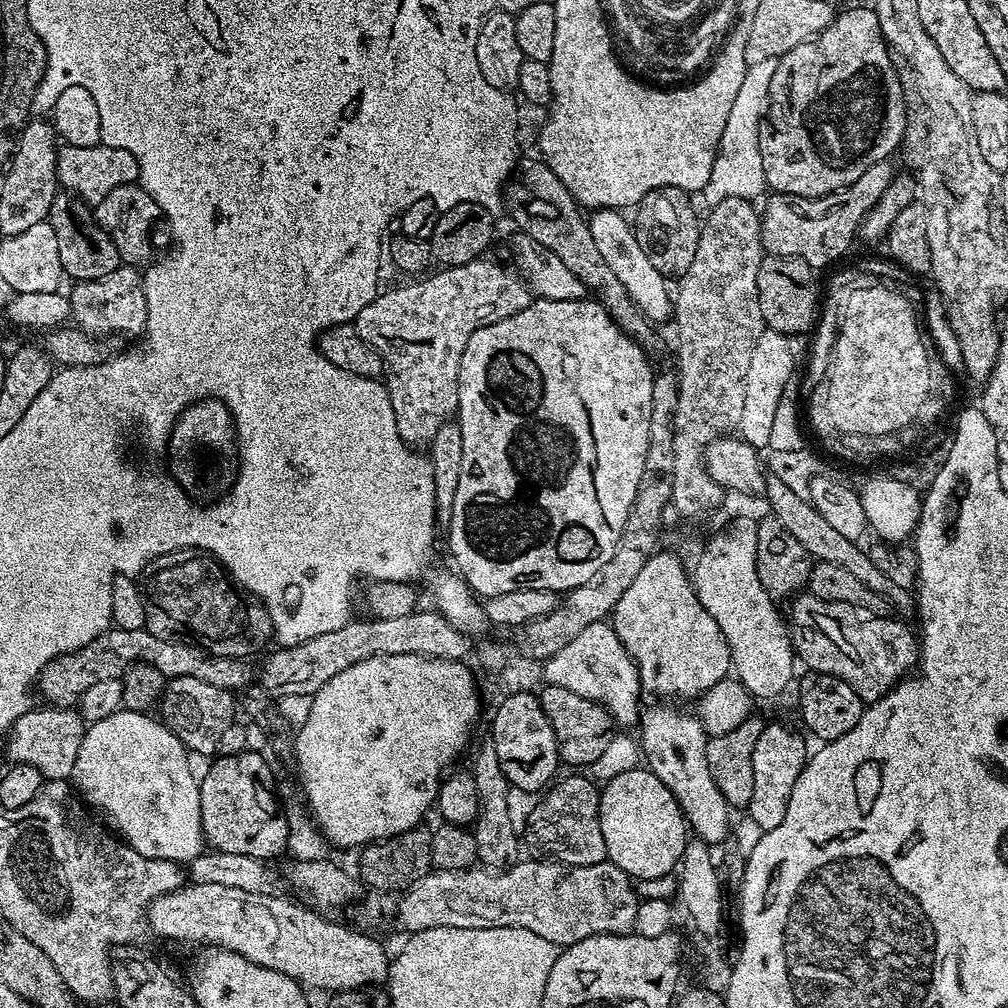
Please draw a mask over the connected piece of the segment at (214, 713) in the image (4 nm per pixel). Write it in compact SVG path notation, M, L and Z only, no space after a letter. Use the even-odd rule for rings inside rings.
M174 678L165 687L158 712L189 753L212 758L219 753L222 734L238 716L238 704L235 699L232 701L232 696L229 689L210 686L210 682L201 682L198 678Z

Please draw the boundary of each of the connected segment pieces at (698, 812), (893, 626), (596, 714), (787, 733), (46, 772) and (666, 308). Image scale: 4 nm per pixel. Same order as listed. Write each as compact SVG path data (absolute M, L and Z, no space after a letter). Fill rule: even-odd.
M652 704L646 708L639 713L638 729L647 767L674 794L689 829L705 844L719 845L730 832L730 809L718 786L714 786L714 778L710 778L710 766L706 762L708 736L699 715L679 712L668 704Z
M800 594L791 601L792 604L792 624L790 620L790 635L792 642L792 651L795 652L795 655L798 657L799 663L805 664L805 669L811 670L813 672L825 672L830 674L834 678L838 678L842 682L846 682L848 685L855 690L858 694L858 698L865 702L871 702L874 700L881 700L884 695L891 688L895 688L901 680L905 679L917 667L918 664L918 636L915 631L912 632L903 624L905 622L903 619L894 618L891 615L886 616L873 616L867 608L855 608L849 604L843 604L842 602L834 602L829 600L827 602L822 600L817 600L815 596L811 594Z
M544 684L539 689L540 705L550 722L550 730L554 730L554 738L558 746L558 754L565 765L573 764L573 769L584 770L587 764L596 764L608 752L612 744L612 715L598 702L590 698L582 698L582 694L574 694L574 690L566 690L566 686Z
M765 723L762 734L758 734L758 743L754 746L754 794L750 797L746 814L758 822L763 832L782 826L786 806L790 806L794 782L798 782L798 774L802 774L809 755L810 748L804 745L803 738L784 724Z
M33 706L28 709L26 714L9 728L6 734L6 754L11 763L30 765L40 769L45 781L49 780L68 780L74 770L74 762L78 762L78 750L82 746L82 738L86 731L86 721L80 717L79 711L75 707L58 708L55 706Z
M615 208L595 209L587 217L590 235L594 237L606 266L610 266L610 270L614 270L614 275L618 277L618 282L626 286L626 294L630 294L634 306L638 306L640 313L650 322L664 320L667 316L669 319L674 312L674 296L670 288L668 292L669 281L661 272L654 270L650 258L646 258L642 246L638 246L635 227L630 223L629 217L627 220L624 216L627 215Z

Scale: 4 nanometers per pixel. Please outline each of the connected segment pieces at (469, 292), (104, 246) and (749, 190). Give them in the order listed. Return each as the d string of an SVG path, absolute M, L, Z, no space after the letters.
M481 258L457 268L444 266L436 270L440 272L433 271L417 279L420 280L417 284L404 284L401 288L390 289L389 292L381 291L372 299L370 306L366 306L356 315L355 335L363 338L384 360L386 387L390 402L394 406L398 432L409 446L431 445L440 427L457 415L458 370L462 350L466 350L470 334L474 334L482 326L490 326L526 310L534 299L532 289L519 271L511 267L508 269L504 264L495 264L488 259Z
M58 194L48 211L48 225L58 238L58 258L62 258L62 270L69 281L79 282L103 278L122 267L118 246L96 225L93 209L78 196Z
M774 58L754 62L746 70L746 78L742 78L742 86L734 98L734 107L730 109L730 118L726 118L726 126L722 130L720 148L716 152L714 166L710 170L710 182L706 182L702 193L705 205L711 206L723 200L755 201L756 196L765 195L766 185L760 153L762 135L760 123L763 125L768 115L770 81L774 78L776 62Z

